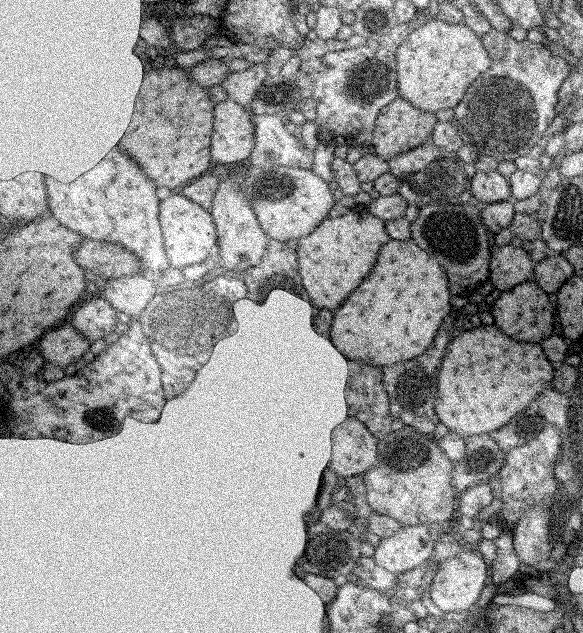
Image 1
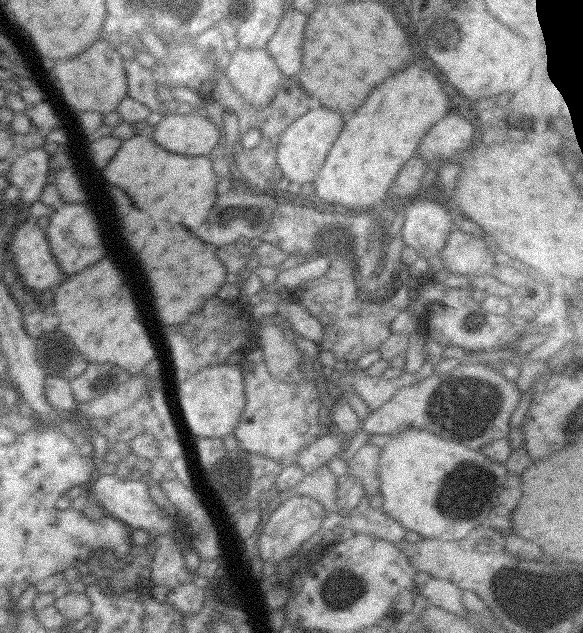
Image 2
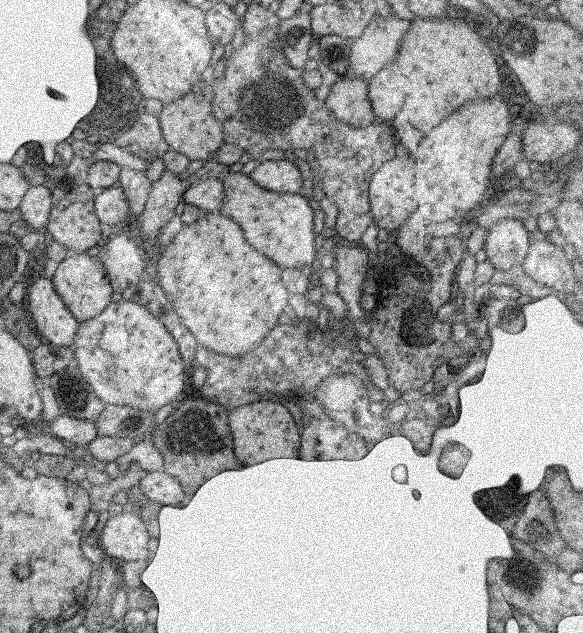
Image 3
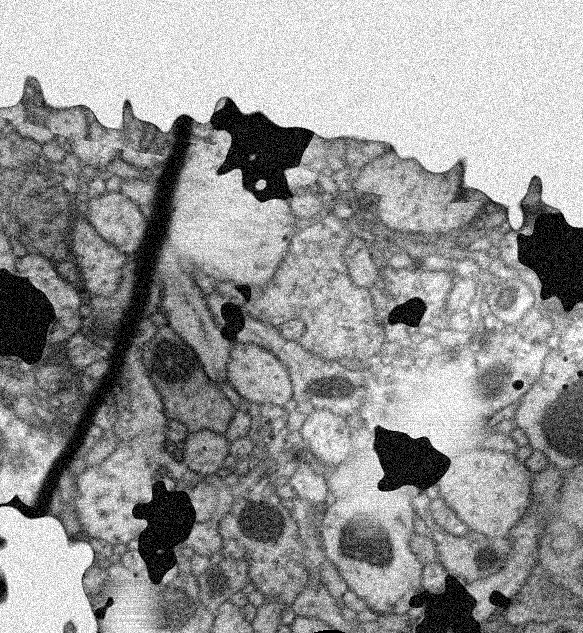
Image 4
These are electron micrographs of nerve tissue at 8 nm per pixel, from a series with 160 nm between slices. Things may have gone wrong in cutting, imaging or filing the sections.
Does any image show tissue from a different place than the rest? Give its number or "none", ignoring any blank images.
none

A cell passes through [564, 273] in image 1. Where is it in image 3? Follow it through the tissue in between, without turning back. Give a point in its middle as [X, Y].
[36, 207]

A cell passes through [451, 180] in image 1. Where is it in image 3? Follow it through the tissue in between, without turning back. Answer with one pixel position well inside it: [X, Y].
[166, 193]

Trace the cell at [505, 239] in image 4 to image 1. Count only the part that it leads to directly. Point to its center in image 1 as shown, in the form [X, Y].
[94, 320]

